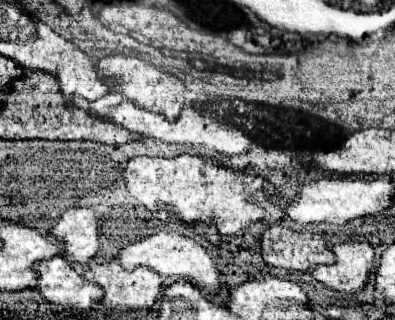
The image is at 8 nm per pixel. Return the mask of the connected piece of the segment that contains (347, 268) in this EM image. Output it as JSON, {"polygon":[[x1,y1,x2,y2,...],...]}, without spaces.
{"polygon":[[339,243,333,247,333,253,337,261,311,269,313,279,343,293,361,291,373,269,373,247,369,243]]}

